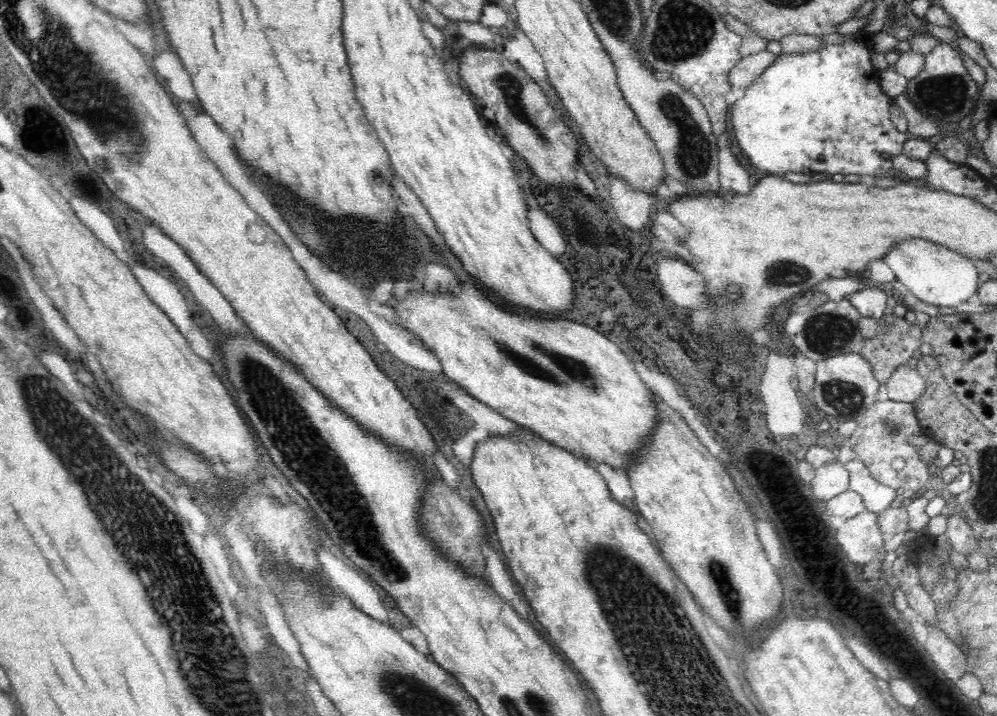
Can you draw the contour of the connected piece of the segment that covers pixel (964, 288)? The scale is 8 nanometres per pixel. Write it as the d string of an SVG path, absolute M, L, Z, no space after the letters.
M905 238L883 256L883 261L894 271L896 280L906 286L920 300L939 306L960 308L981 285L976 263L954 250L922 238Z

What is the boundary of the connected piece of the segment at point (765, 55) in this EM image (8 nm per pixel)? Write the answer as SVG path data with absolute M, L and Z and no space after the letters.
M767 49L742 57L731 69L728 75L729 83L738 88L748 88L770 66L778 54Z

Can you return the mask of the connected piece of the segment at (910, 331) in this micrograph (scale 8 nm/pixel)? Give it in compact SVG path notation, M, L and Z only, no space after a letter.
M884 314L877 321L878 333L864 342L860 355L870 363L875 379L884 383L896 368L918 355L924 340L921 328L904 317Z

